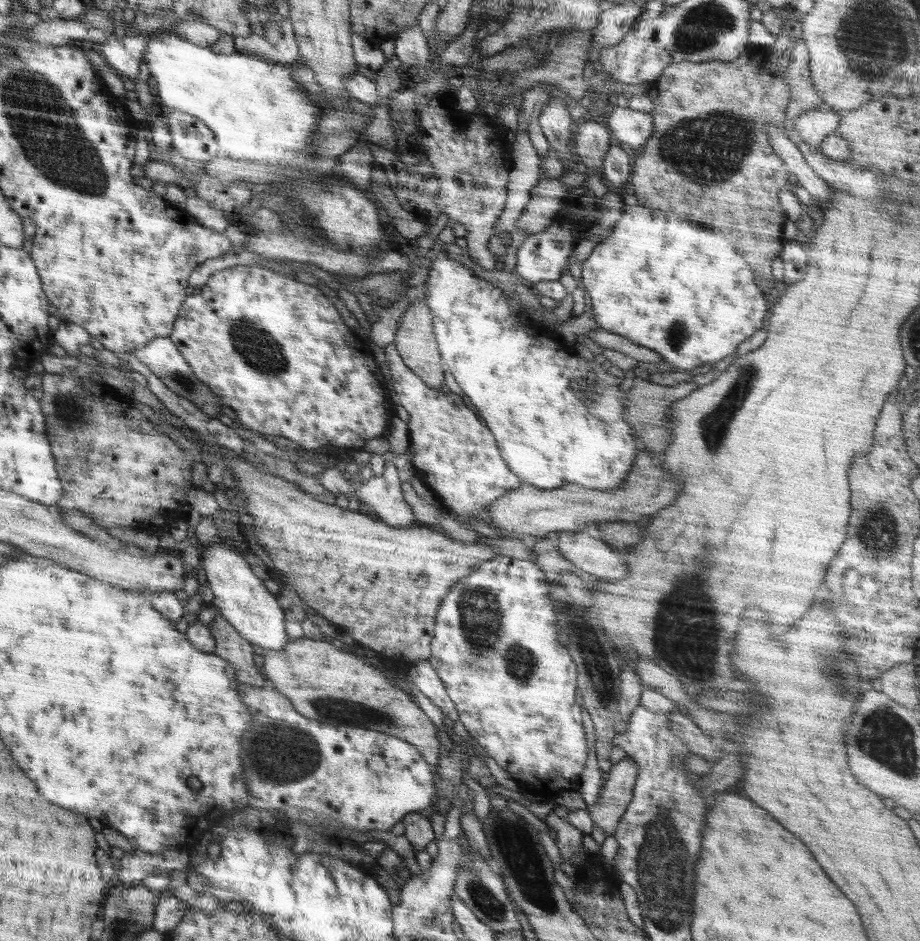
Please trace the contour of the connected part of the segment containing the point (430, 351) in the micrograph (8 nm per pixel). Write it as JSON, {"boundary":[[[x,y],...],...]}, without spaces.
{"boundary":[[[424,299],[408,304],[406,312],[402,314],[398,322],[398,328],[396,328],[395,338],[392,343],[397,348],[404,364],[418,378],[422,379],[426,387],[439,389],[445,383],[445,366],[442,363],[440,349],[434,334],[432,314]]]}

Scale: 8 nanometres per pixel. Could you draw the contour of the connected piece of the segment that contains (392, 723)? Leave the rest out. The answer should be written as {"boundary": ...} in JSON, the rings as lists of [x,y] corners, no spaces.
{"boundary":[[[302,637],[292,639],[282,651],[268,650],[259,664],[262,673],[266,675],[268,684],[288,697],[299,714],[311,720],[323,722],[323,724],[356,725],[390,736],[397,736],[414,745],[426,762],[435,767],[438,765],[438,758],[444,754],[443,746],[438,741],[439,730],[418,707],[414,695],[388,681],[381,671],[372,668],[358,656],[338,650],[336,646],[332,646],[328,642]]]}

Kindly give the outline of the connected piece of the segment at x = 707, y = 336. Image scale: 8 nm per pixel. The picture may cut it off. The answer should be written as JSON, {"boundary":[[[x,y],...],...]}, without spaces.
{"boundary":[[[640,204],[625,207],[622,218],[614,225],[612,234],[609,234],[606,239],[598,244],[593,249],[592,254],[582,263],[581,284],[586,292],[589,292],[588,296],[592,302],[594,319],[600,328],[625,336],[640,346],[658,352],[666,362],[670,362],[676,369],[696,368],[704,362],[716,363],[725,356],[733,355],[732,352],[737,350],[738,344],[765,326],[769,299],[761,290],[758,290],[758,285],[752,278],[750,266],[734,250],[730,240],[726,240],[726,236],[722,236],[722,232],[710,232],[710,228],[702,228],[702,224],[690,224],[690,220],[666,220],[666,218],[670,218],[670,216],[654,214],[650,207],[643,207]]]}

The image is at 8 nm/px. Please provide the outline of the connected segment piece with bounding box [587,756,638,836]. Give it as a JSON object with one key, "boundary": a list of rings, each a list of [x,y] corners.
{"boundary":[[[628,756],[604,774],[599,799],[587,809],[594,826],[600,827],[604,835],[614,836],[614,829],[632,800],[636,776],[638,763]]]}

